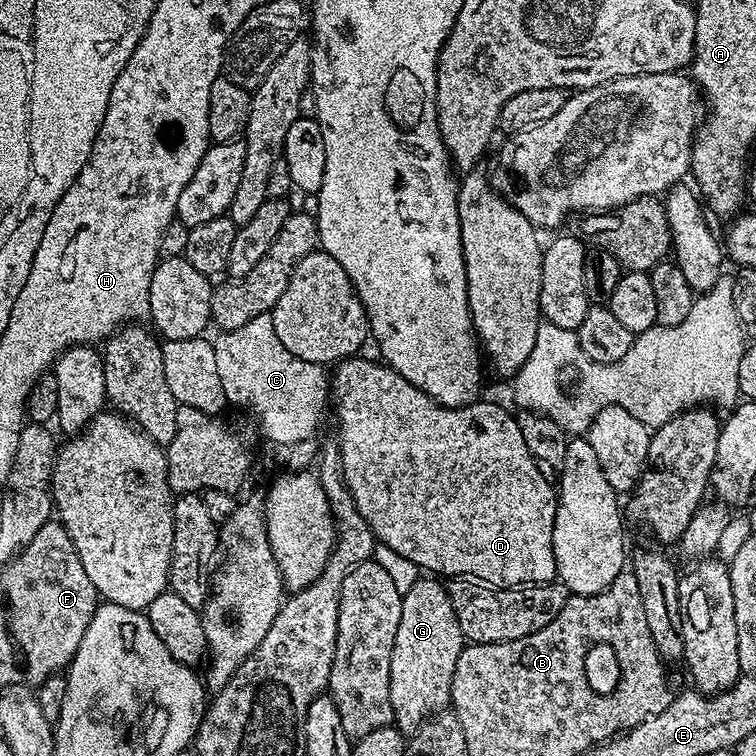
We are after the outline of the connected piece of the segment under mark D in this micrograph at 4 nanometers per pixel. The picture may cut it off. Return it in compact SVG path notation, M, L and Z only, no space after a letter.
M357 354L349 356L346 360L341 360L335 365L334 371L330 376L330 396L334 401L334 408L336 404L336 420L340 423L340 437L338 443L340 445L340 466L344 474L344 482L348 485L350 494L353 500L356 501L356 508L362 514L362 518L370 526L370 530L376 536L377 541L383 547L394 550L398 554L402 554L402 558L410 558L410 562L414 562L417 568L423 570L428 574L439 574L444 578L475 578L477 581L483 582L489 586L503 586L506 588L516 588L517 586L535 586L538 584L546 584L557 579L556 566L554 558L554 520L557 504L557 489L554 487L553 481L548 481L540 471L541 465L538 463L535 456L530 454L530 450L526 450L526 442L522 438L522 430L518 430L518 422L513 413L508 413L506 409L499 408L496 404L480 404L481 402L473 402L466 404L462 408L447 408L445 404L438 403L434 398L430 398L418 386L414 386L410 382L406 382L406 378L402 378L402 374L398 374L393 368L388 367L383 362L377 362L375 359L363 360L363 355Z

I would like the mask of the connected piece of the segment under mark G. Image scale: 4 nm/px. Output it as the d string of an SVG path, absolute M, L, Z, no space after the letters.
M421 578L410 586L410 590L402 595L402 618L398 618L398 634L394 634L394 651L390 653L390 706L395 727L405 734L411 734L419 730L431 716L437 712L443 712L452 702L452 679L454 678L454 666L458 666L458 654L466 647L466 638L458 626L458 618L454 614L454 606L448 597L447 587L439 579Z

